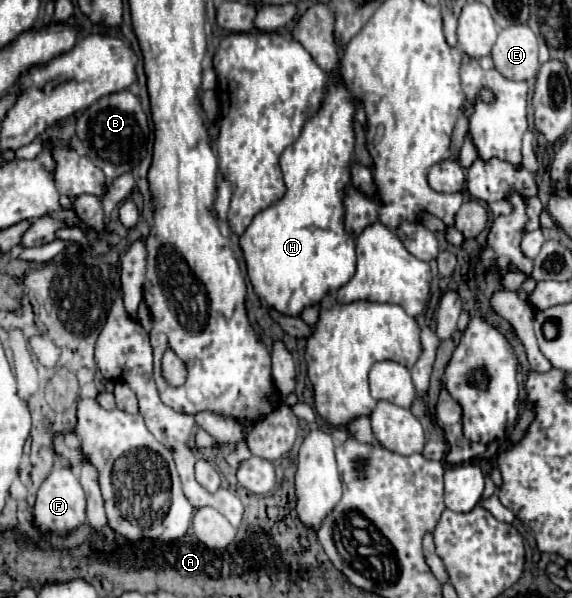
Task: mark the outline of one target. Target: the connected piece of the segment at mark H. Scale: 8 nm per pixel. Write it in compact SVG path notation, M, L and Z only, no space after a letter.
M330 86L326 100L316 116L312 116L300 138L288 146L280 158L286 194L280 202L268 206L246 228L240 236L240 248L246 260L246 272L254 294L264 302L268 308L280 314L300 316L304 306L318 304L324 296L344 286L356 272L356 252L354 252L354 238L344 230L344 186L350 184L350 164L354 160L354 104L352 104L350 90L342 86Z

